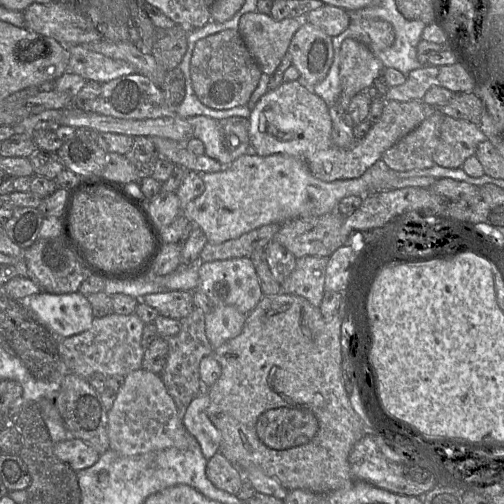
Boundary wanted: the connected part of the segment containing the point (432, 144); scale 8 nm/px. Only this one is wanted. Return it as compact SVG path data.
M428 107L428 116L409 134L387 149L382 159L395 171L429 168L435 165L433 155L439 144L439 131L444 115Z

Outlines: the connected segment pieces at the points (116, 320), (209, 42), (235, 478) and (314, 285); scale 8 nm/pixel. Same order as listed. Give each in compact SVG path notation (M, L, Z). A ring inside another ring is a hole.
M113 312L104 317L94 317L88 330L60 339L59 356L65 371L88 379L94 373L125 377L142 368L145 349L141 345L141 337L144 325L136 313L118 315Z
M226 29L198 40L190 63L193 89L199 100L213 109L247 105L262 71L249 52L238 30Z
M219 451L206 464L206 476L218 489L237 495L243 483L241 470Z
M304 256L297 259L295 269L281 284L282 292L306 298L319 307L325 292L328 257Z

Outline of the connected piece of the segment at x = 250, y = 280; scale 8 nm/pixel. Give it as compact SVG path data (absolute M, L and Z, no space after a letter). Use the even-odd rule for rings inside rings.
M233 258L204 262L199 267L198 290L204 293L214 306L234 306L249 314L264 296L250 258Z

